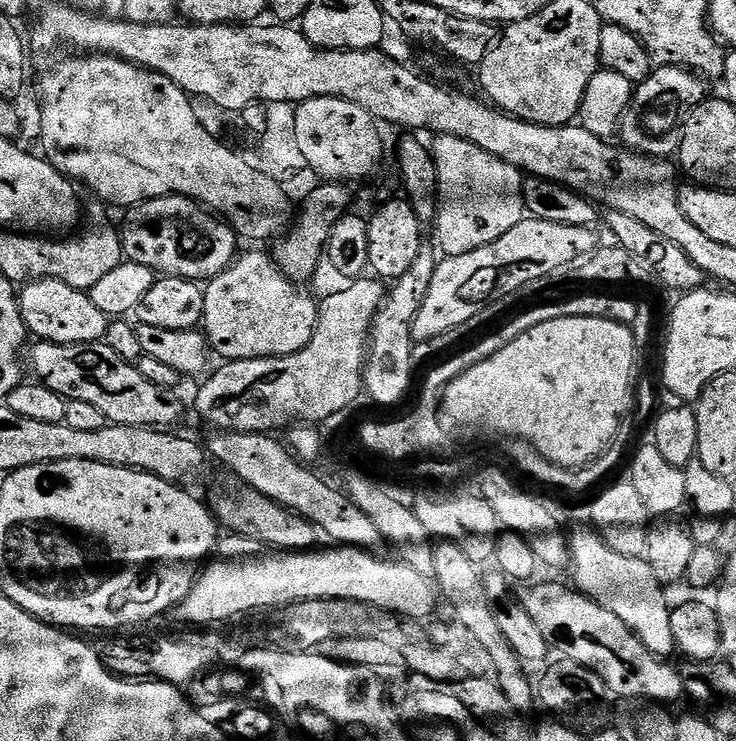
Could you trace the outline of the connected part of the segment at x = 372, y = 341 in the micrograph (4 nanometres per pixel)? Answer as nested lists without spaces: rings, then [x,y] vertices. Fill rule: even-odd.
[[[428,242],[421,244],[418,258],[414,258],[410,270],[406,270],[406,274],[402,274],[402,278],[395,280],[387,289],[380,309],[376,311],[372,332],[368,336],[363,391],[384,408],[402,403],[404,395],[412,388],[412,359],[418,351],[416,339],[412,336],[414,318],[418,318],[418,310],[422,310],[422,302],[426,302],[426,290],[430,290],[437,263],[437,249]]]

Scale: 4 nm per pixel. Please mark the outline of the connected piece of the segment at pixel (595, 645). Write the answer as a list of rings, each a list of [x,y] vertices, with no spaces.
[[[533,583],[522,603],[526,614],[538,625],[542,638],[546,638],[549,649],[557,657],[573,664],[586,666],[607,686],[613,697],[625,696],[628,702],[655,702],[668,706],[671,700],[684,696],[683,679],[679,671],[668,662],[655,656],[640,639],[633,634],[630,626],[615,614],[610,614],[606,606],[598,606],[590,597],[575,587],[564,584]]]

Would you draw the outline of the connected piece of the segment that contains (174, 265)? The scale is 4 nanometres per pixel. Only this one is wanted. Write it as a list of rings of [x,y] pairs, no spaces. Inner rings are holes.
[[[163,196],[145,200],[127,213],[128,221],[122,227],[125,257],[133,264],[141,264],[164,276],[181,276],[187,280],[207,282],[222,274],[232,265],[238,255],[238,237],[221,217],[213,214],[207,207],[186,196]]]

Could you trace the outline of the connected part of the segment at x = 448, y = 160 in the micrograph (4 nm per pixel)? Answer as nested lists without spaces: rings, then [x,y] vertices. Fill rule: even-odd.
[[[436,136],[434,142],[440,187],[434,225],[435,243],[444,256],[470,254],[470,250],[478,250],[478,246],[502,238],[506,230],[514,230],[518,222],[526,219],[525,177],[520,169],[494,158],[494,154],[486,154],[486,150],[462,138]]]

